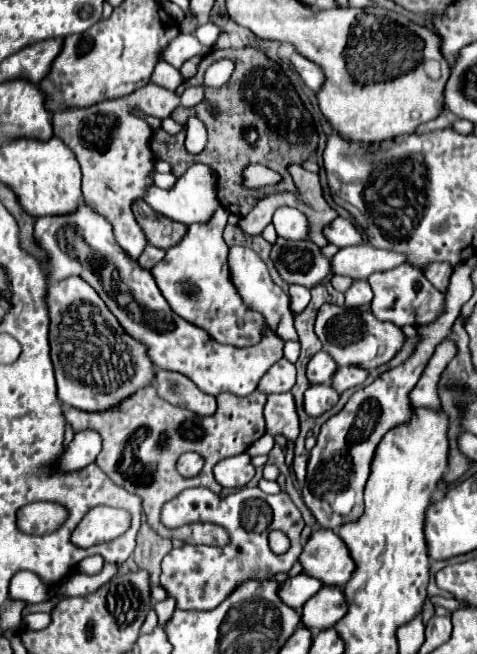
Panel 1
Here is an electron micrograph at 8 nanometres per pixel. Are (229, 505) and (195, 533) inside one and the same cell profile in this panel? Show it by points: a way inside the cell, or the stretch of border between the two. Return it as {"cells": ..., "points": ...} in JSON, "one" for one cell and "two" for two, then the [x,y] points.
{"cells":"two","points":[[184,543],[223,548],[229,544],[231,538],[224,527],[214,523],[193,523],[176,529],[169,529],[161,523],[160,516]]}

